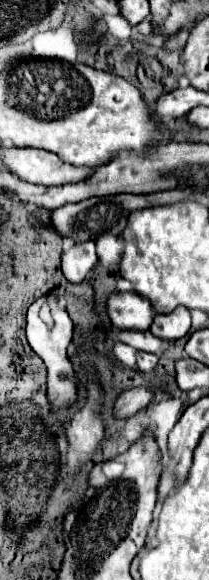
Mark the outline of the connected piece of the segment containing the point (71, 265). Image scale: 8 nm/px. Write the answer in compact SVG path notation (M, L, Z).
M92 240L74 244L68 252L62 254L62 272L68 282L76 284L88 276L88 272L96 266L96 262L98 262L98 256Z

